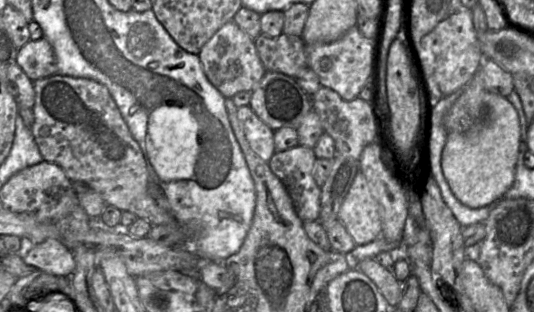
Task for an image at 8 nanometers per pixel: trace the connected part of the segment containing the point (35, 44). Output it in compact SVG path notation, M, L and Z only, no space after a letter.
M45 38L29 40L18 50L16 63L31 81L57 74L52 46Z

